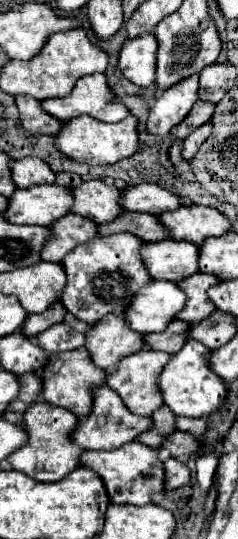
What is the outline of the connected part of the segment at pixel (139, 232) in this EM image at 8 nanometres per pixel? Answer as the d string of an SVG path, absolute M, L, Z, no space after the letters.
M124 213L118 215L112 223L100 223L98 235L112 235L112 233L132 233L138 239L150 243L150 241L162 241L168 237L168 231L158 223L156 217L148 213Z

